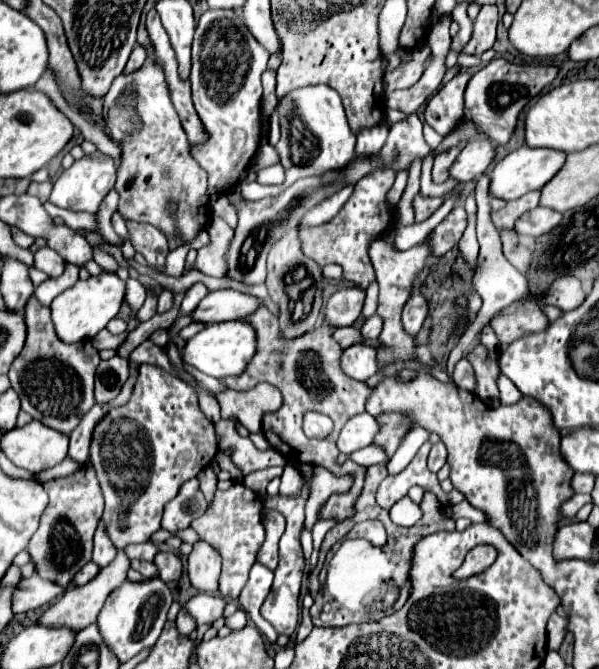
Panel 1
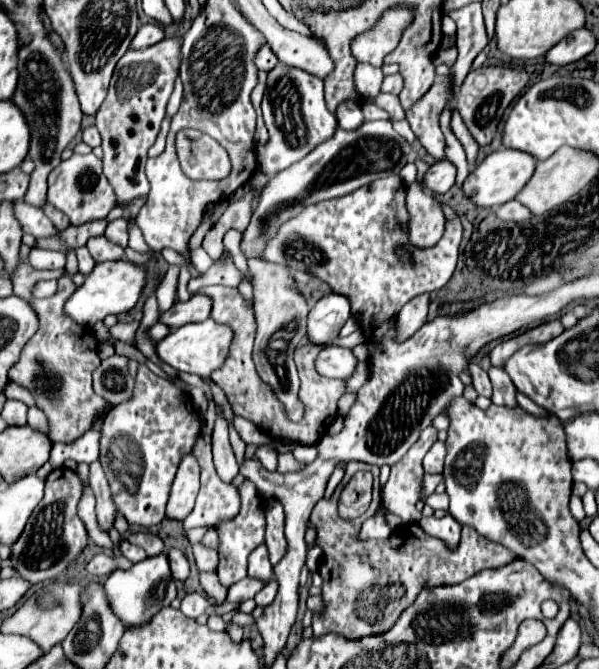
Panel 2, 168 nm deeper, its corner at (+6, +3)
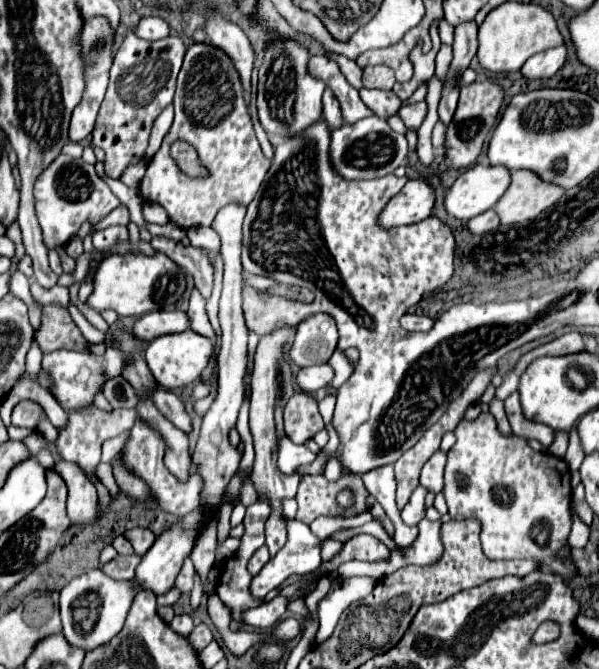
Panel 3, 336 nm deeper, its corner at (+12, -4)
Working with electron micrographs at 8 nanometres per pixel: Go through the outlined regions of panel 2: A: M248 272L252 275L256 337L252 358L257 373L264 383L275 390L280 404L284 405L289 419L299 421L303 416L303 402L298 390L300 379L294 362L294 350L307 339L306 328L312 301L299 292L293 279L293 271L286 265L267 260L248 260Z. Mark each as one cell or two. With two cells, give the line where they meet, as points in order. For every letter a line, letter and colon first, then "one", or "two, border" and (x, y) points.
A: one

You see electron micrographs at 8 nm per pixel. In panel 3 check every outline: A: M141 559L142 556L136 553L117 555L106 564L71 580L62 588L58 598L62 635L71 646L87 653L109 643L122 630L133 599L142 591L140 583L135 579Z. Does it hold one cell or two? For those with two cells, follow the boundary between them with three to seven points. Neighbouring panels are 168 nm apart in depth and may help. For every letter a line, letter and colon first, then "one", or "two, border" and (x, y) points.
A: two, border (101, 566), (100, 568), (106, 574), (115, 579), (134, 579)

